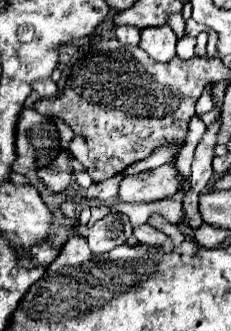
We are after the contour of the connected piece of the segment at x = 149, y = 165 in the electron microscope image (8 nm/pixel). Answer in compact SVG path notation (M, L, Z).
M160 146L160 148L156 148L148 158L144 158L144 160L134 162L132 166L128 166L128 168L124 170L124 176L128 176L128 174L138 174L138 172L142 172L142 170L158 168L158 166L166 164L168 160L176 158L176 154L178 154L178 146Z

